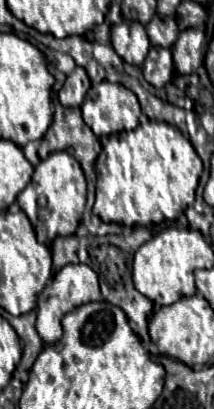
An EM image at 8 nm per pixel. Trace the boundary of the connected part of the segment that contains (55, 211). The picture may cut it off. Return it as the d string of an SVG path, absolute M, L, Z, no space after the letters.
M54 152L36 166L30 184L36 192L36 200L24 204L24 208L36 230L38 240L42 244L50 244L56 236L74 234L86 206L86 178L78 160L68 152Z

